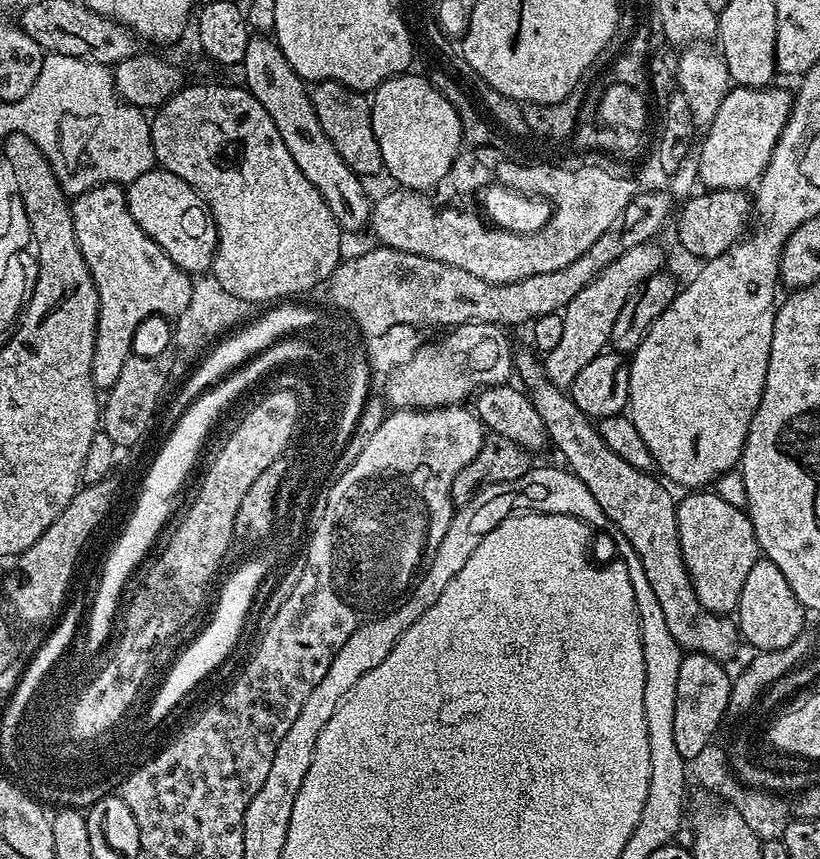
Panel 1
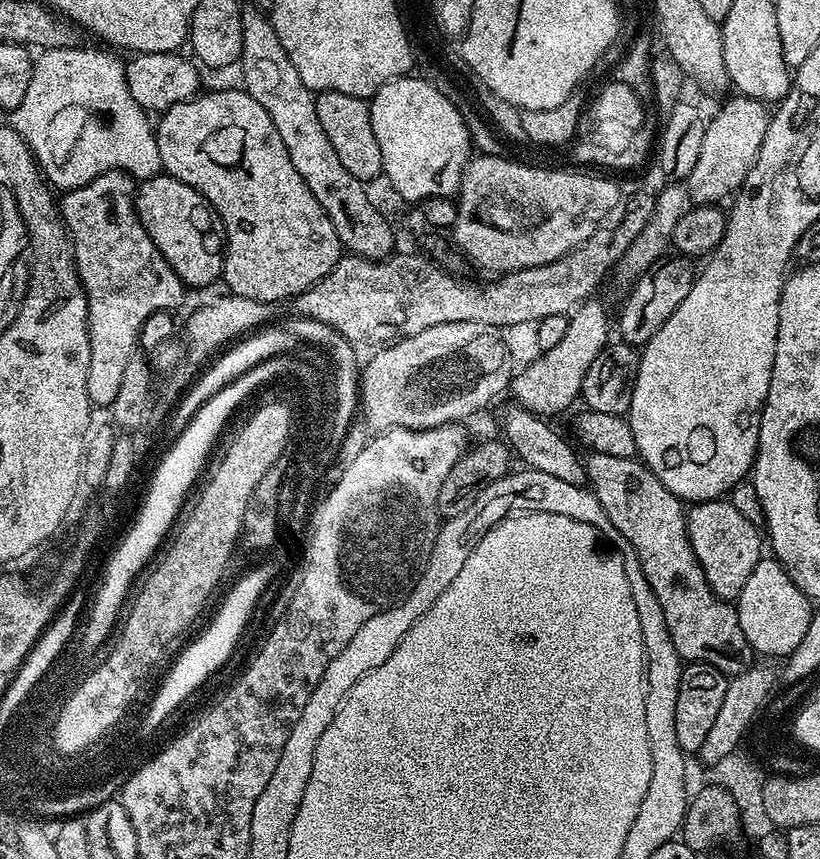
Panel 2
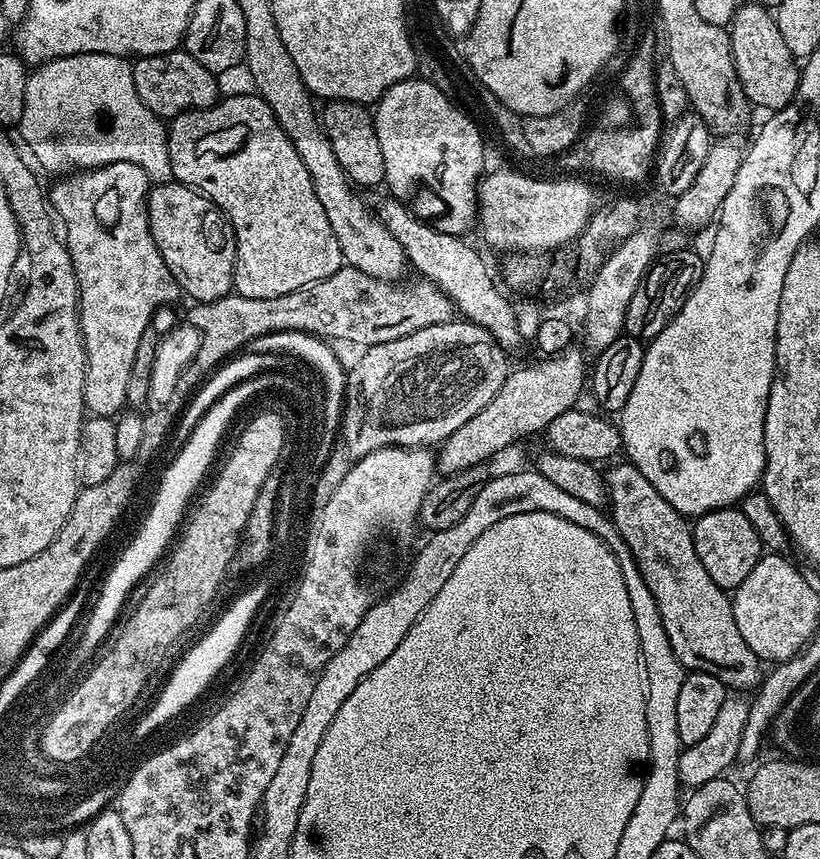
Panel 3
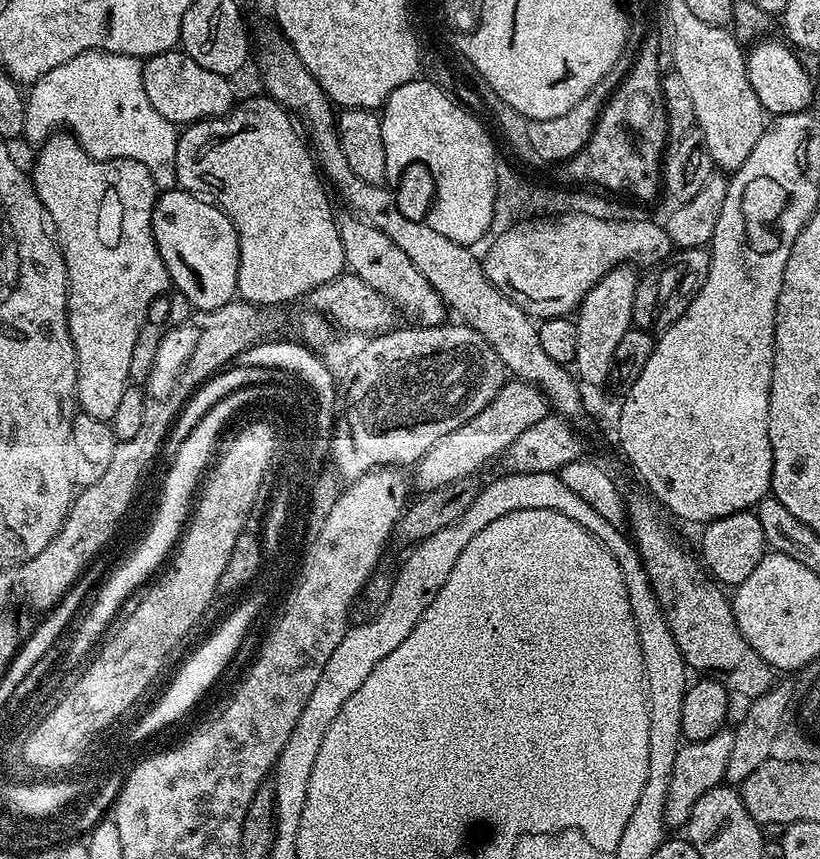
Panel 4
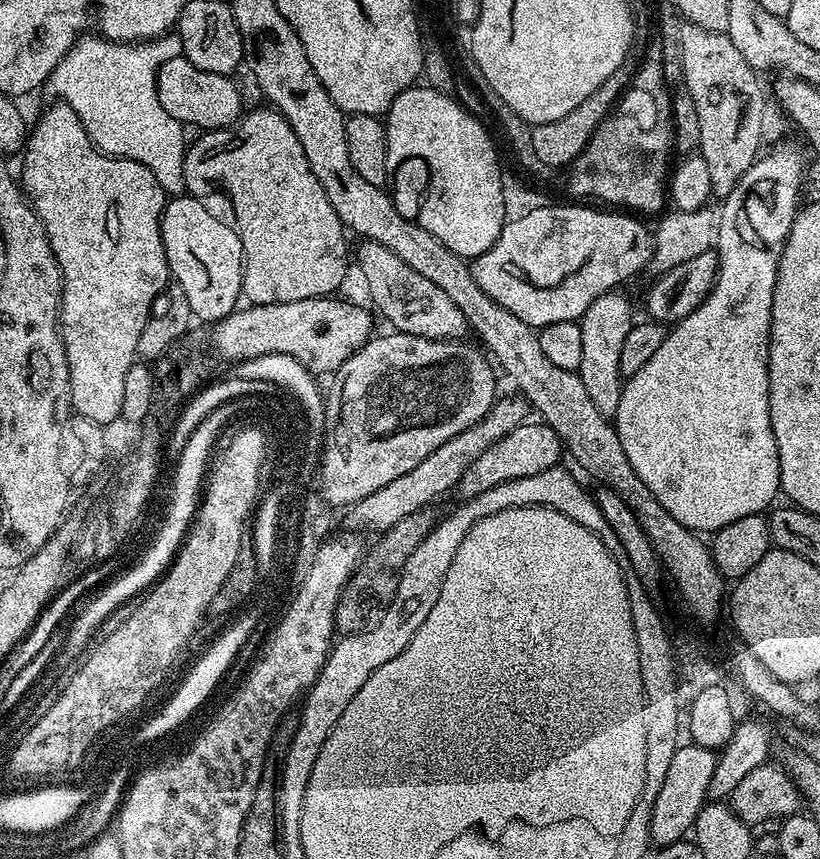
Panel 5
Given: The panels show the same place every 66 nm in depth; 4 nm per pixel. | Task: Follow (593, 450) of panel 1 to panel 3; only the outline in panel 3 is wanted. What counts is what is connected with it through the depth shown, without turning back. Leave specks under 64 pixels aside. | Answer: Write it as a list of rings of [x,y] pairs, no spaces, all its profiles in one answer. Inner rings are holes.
[[[627,462],[615,464],[606,472],[612,524],[630,546],[634,562],[642,578],[646,578],[650,594],[654,594],[678,662],[686,670],[714,674],[729,690],[755,689],[762,679],[762,661],[746,646],[746,638],[738,631],[729,593],[706,574],[706,566],[702,566],[702,558],[694,550],[689,521],[650,486],[642,470]]]

